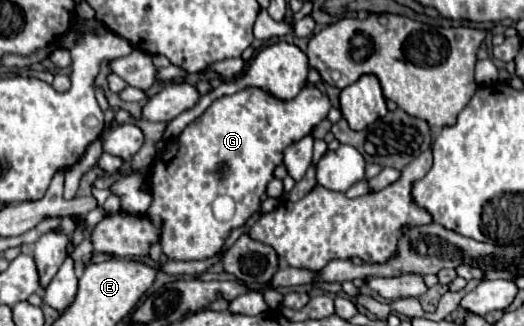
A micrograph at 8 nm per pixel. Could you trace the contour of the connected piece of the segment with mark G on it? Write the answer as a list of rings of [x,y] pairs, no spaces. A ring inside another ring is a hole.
[[[306,85],[292,101],[280,101],[256,87],[214,101],[192,125],[188,125],[172,143],[166,145],[166,149],[154,159],[150,167],[150,193],[154,203],[146,215],[154,221],[164,221],[160,233],[160,247],[164,255],[176,261],[200,261],[216,255],[230,237],[234,225],[242,225],[252,213],[260,209],[260,197],[272,179],[274,167],[282,163],[284,147],[308,135],[322,119],[326,119],[330,107],[332,105],[328,97],[314,85]],[[222,193],[230,195],[236,203],[236,213],[230,221],[218,221],[212,213],[212,203]]]

